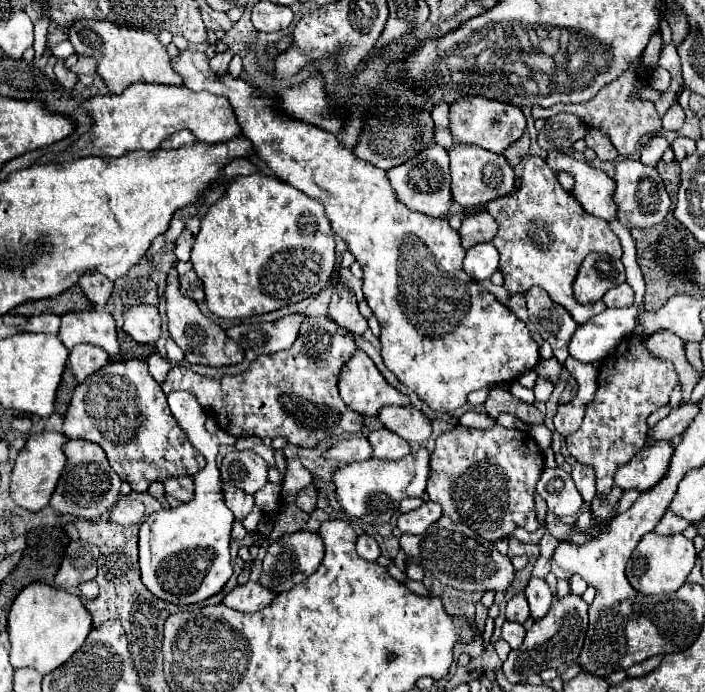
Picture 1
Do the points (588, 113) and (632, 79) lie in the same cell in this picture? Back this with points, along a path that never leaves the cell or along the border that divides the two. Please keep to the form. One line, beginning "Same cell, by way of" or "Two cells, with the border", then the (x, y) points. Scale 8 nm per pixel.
Same cell, by way of (622, 93)

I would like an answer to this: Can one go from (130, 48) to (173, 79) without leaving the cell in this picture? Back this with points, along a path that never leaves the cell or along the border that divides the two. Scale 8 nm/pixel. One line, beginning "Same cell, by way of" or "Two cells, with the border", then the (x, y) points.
Same cell, by way of (152, 62)

